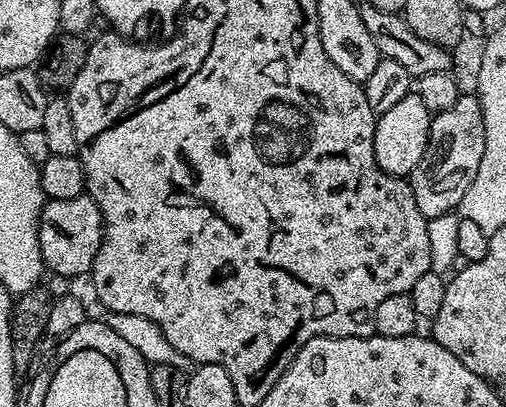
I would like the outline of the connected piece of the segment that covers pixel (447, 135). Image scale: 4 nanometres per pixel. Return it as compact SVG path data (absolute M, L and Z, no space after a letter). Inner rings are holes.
M462 94L455 102L455 106L436 113L430 119L427 150L423 150L423 158L419 158L419 166L415 166L415 170L407 177L411 190L415 194L415 202L425 217L444 216L456 209L458 202L463 198L463 194L467 194L467 190L479 170L479 162L483 162L484 149L483 110L476 95Z

